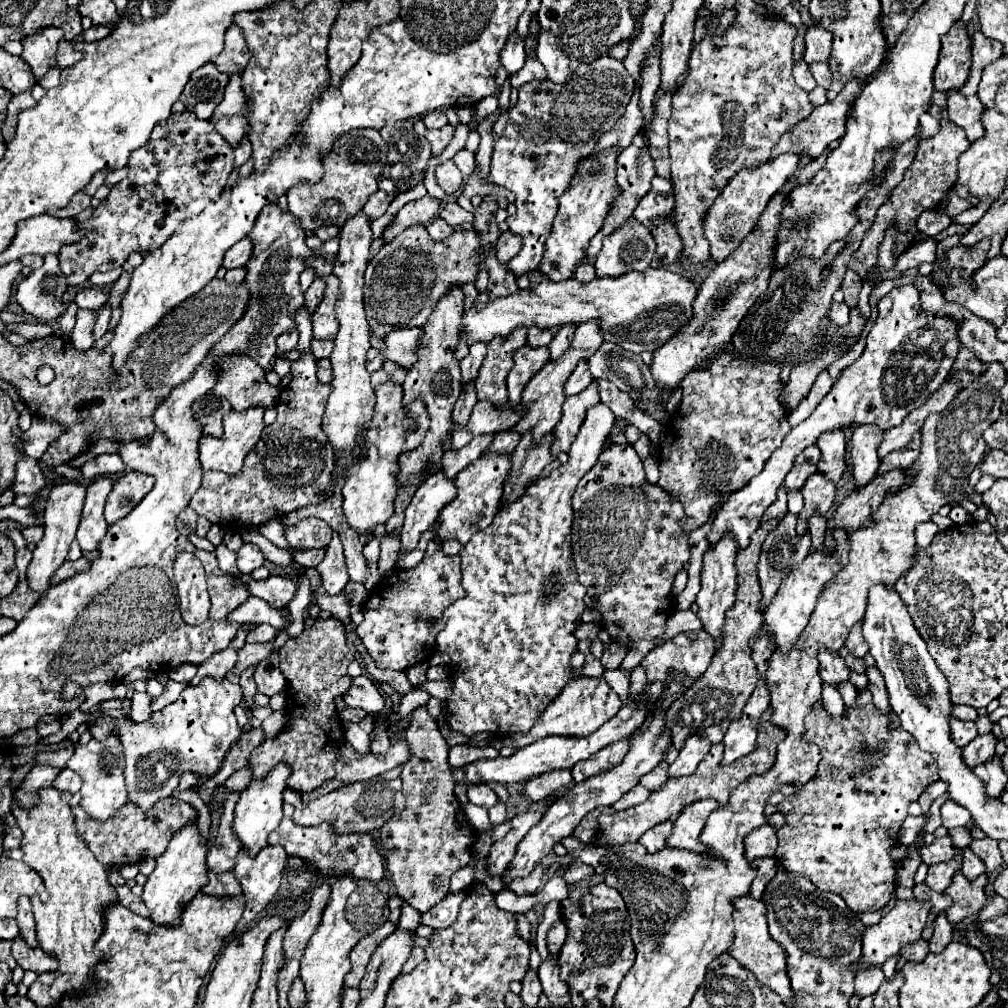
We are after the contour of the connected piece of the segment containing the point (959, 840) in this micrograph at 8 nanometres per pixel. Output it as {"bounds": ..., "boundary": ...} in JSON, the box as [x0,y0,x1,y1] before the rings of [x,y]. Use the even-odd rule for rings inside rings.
{"bounds":[950,828,972,850],"boundary":[[[956,828],[954,832],[950,832],[950,836],[952,836],[952,840],[954,840],[954,846],[960,848],[960,850],[972,844],[972,832],[966,830],[966,828]]]}

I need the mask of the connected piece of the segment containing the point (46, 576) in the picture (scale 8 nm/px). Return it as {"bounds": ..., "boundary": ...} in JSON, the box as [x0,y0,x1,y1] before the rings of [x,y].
{"bounds":[26,482,86,598],"boundary":[[[62,482],[54,486],[52,492],[48,494],[48,502],[44,508],[44,538],[38,542],[32,562],[28,564],[28,570],[26,570],[28,588],[36,592],[40,598],[48,592],[50,578],[54,576],[54,572],[62,566],[62,562],[68,556],[68,548],[76,536],[76,526],[80,520],[82,504],[84,504],[84,494],[86,494],[86,488],[80,482]]]}

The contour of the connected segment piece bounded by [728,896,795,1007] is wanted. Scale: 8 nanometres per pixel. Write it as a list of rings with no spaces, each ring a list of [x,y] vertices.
[[[752,896],[746,898],[738,898],[734,900],[736,912],[734,912],[734,924],[736,924],[736,932],[734,932],[734,944],[728,948],[728,952],[744,966],[748,968],[758,982],[762,982],[764,986],[772,988],[780,997],[786,1007],[792,1006],[794,1003],[794,994],[791,989],[790,979],[786,974],[786,950],[772,940],[770,932],[768,932],[768,920],[766,920],[766,904],[762,900],[756,900]]]

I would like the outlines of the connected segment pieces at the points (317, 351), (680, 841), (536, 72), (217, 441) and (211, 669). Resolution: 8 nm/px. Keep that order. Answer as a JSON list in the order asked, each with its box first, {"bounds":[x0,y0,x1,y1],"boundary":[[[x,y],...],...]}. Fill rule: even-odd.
[{"bounds":[312,340,332,360],"boundary":[[[312,340],[312,354],[316,360],[328,358],[332,352],[332,342],[330,340]]]},{"bounds":[666,800,720,852],"boundary":[[[698,800],[690,806],[686,806],[674,826],[672,826],[672,834],[666,838],[666,846],[670,848],[684,848],[684,850],[692,850],[692,852],[706,852],[706,846],[700,844],[698,836],[710,816],[712,810],[716,810],[720,804],[716,800]]]},{"bounds":[510,56,546,88],"boundary":[[[530,56],[528,62],[524,64],[522,72],[516,72],[512,78],[510,78],[510,86],[512,88],[518,88],[522,82],[530,82],[530,80],[542,80],[546,78],[546,70],[542,68],[542,64],[536,60],[536,56]]]},{"bounds":[198,408,264,474],"boundary":[[[248,408],[246,412],[230,412],[224,416],[224,436],[222,438],[212,438],[212,436],[202,436],[198,440],[198,460],[204,472],[208,470],[218,470],[224,474],[238,474],[242,468],[242,462],[246,458],[246,454],[254,448],[258,436],[264,430],[264,422],[262,422],[262,414],[264,408]]]},{"bounds":[190,628,248,686],"boundary":[[[242,628],[242,632],[228,644],[228,648],[216,652],[206,664],[200,664],[196,676],[192,678],[190,684],[192,684],[192,686],[198,686],[206,676],[212,676],[212,678],[216,678],[216,680],[224,680],[226,674],[234,668],[234,664],[236,664],[236,660],[238,660],[238,650],[244,646],[246,632],[248,632],[248,628]]]}]

